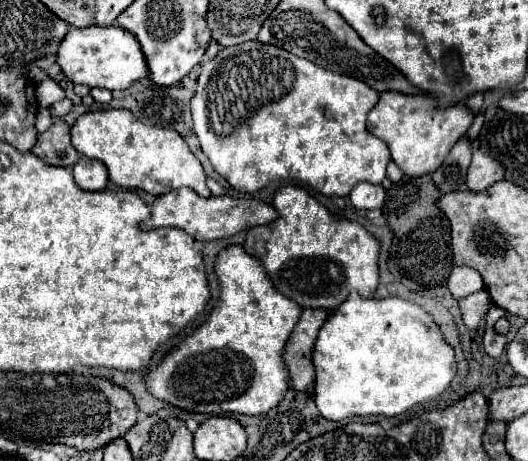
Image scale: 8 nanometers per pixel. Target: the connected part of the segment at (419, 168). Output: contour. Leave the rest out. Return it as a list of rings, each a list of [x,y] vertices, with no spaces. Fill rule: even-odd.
[[[381,92],[379,102],[371,108],[367,116],[367,130],[377,138],[385,140],[391,150],[391,160],[407,176],[433,174],[453,148],[453,144],[465,136],[473,122],[473,112],[465,104],[455,104],[449,108],[437,108],[433,98],[409,96],[401,92]]]

